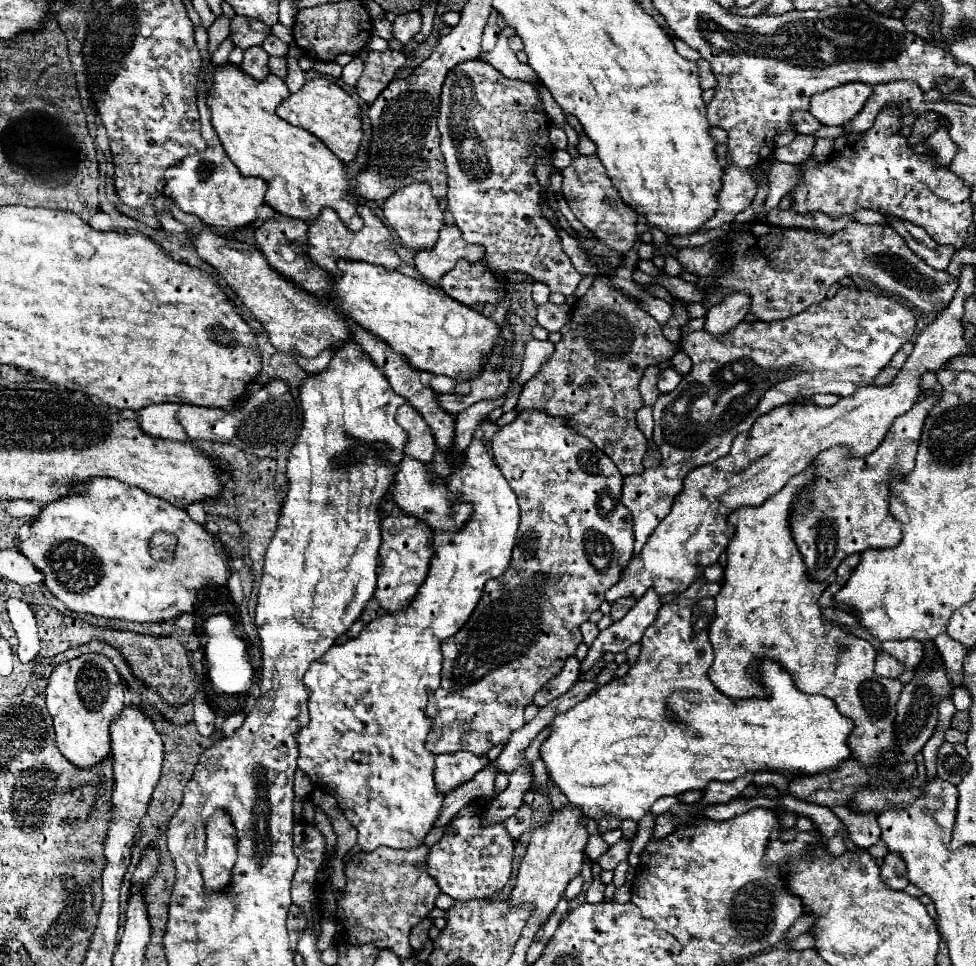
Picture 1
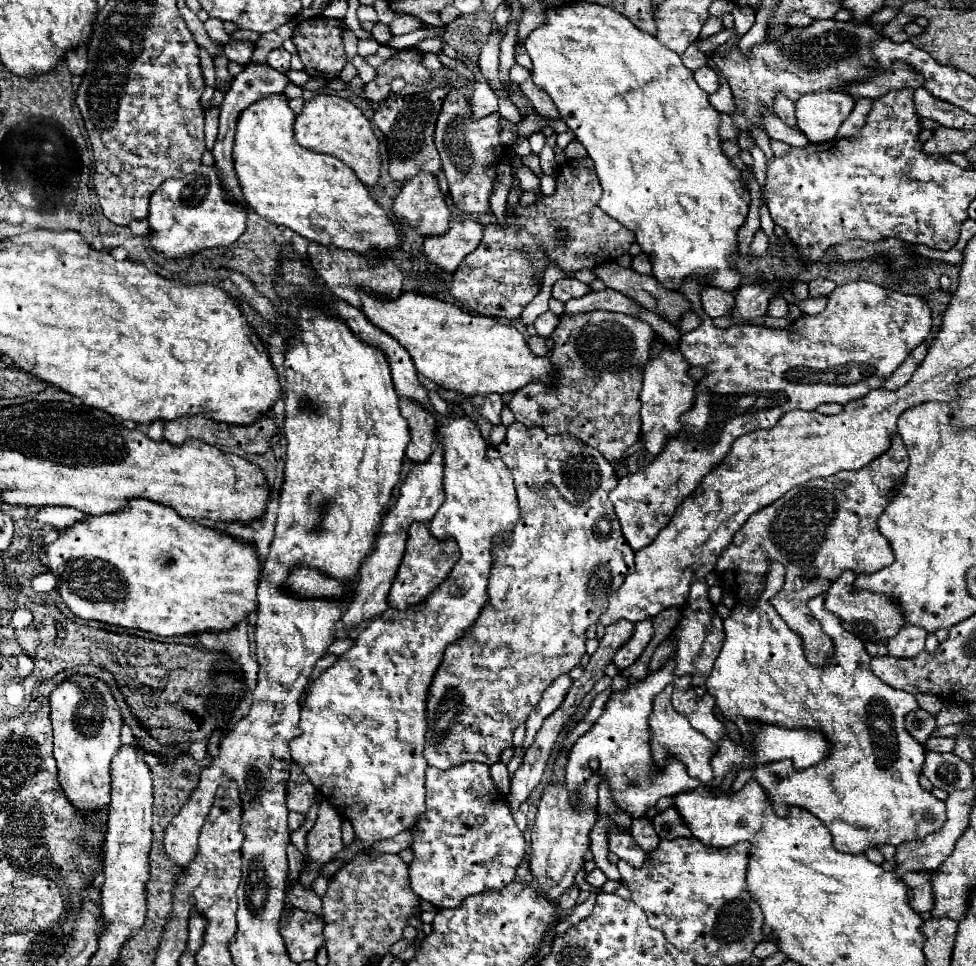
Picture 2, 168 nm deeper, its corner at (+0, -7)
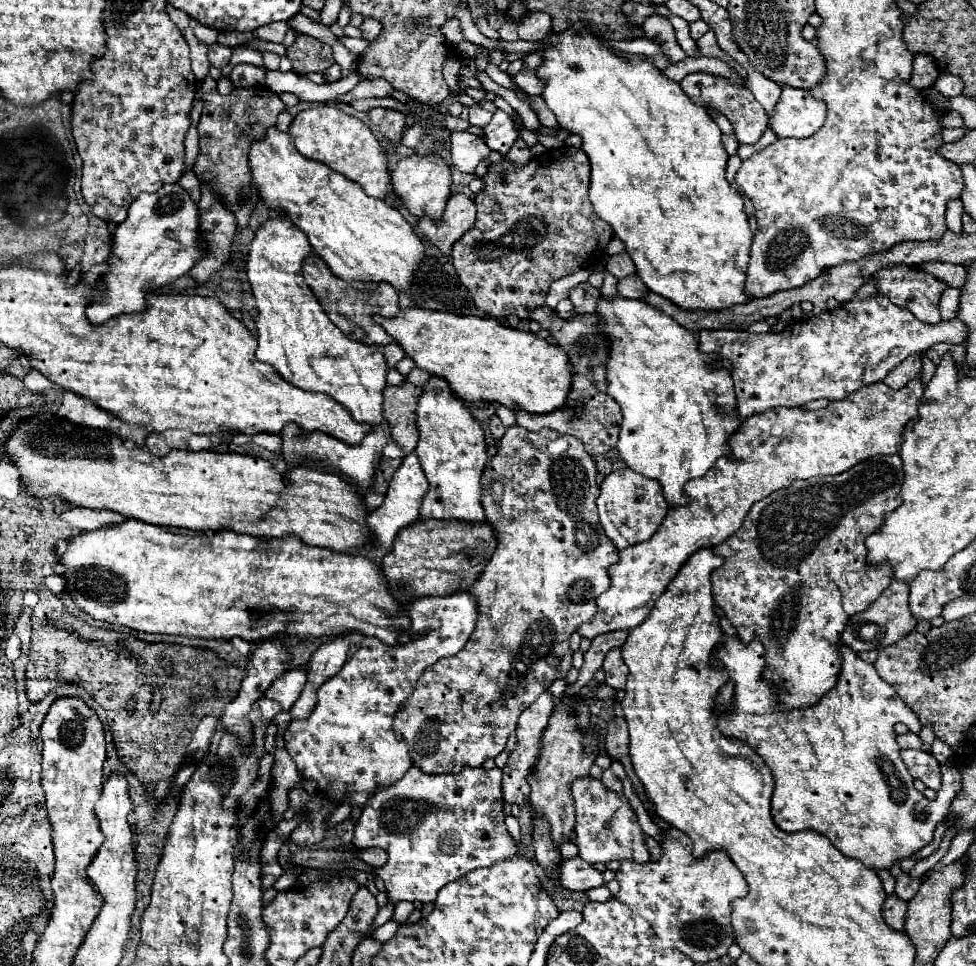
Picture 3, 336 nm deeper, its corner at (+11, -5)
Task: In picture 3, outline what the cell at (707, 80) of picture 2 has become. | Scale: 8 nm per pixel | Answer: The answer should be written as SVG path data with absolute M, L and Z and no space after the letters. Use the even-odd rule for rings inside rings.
M701 72L685 76L681 80L681 88L693 98L693 102L697 102L701 106L717 108L721 114L725 114L729 118L729 122L733 124L735 136L741 144L757 144L759 142L763 130L767 128L769 118L765 116L763 106L753 98L753 94L747 88L739 88L721 76L711 76L711 74L701 74Z

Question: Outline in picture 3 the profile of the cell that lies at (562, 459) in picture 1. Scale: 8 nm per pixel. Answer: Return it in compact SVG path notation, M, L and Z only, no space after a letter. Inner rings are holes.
M509 426L501 438L501 446L495 452L495 456L489 460L489 470L485 470L483 480L499 480L505 486L505 494L501 502L495 502L493 498L485 498L485 516L487 522L491 524L495 538L497 538L497 548L491 556L491 560L485 564L483 572L479 574L477 582L473 584L471 592L477 596L479 600L479 618L477 618L477 628L473 630L469 642L463 646L463 650L459 650L453 658L441 658L441 662L435 662L433 666L429 666L429 670L425 670L425 674L419 678L413 694L405 700L405 706L401 706L401 710L397 710L395 714L395 722L393 722L393 730L399 732L403 736L403 740L409 744L409 754L413 758L413 764L419 766L423 772L427 774L443 774L443 772L459 772L463 766L481 766L487 758L495 758L501 750L505 750L505 742L509 738L509 734L515 730L517 726L517 718L519 714L539 698L539 694L543 690L547 690L551 686L553 680L557 678L565 678L569 668L571 668L571 646L569 646L569 636L577 630L577 626L581 622L589 622L593 618L593 614L597 612L597 596L601 592L605 592L609 588L609 566L619 562L619 550L613 546L613 542L609 542L605 530L601 530L601 522L599 522L599 514L597 514L597 506L595 500L599 496L599 486L595 482L597 476L597 466L593 462L593 458L585 452L583 442L579 442L573 436L565 436L567 442L567 450L559 456L551 456L547 450L549 440L553 440L555 436L559 436L553 430L541 430L541 432L529 432L521 426Z

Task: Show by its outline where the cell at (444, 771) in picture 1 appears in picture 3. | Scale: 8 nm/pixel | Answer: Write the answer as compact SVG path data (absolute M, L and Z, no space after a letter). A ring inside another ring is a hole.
M413 766L397 784L393 784L393 786L389 786L389 788L383 788L383 790L377 790L377 794L373 794L373 798L367 802L367 806L365 806L365 810L363 810L363 814L361 814L359 822L357 822L357 826L355 826L355 838L353 838L353 844L355 844L355 846L361 846L361 848L365 848L365 846L379 846L379 848L383 848L383 850L389 854L387 864L381 866L381 868L375 868L375 874L383 880L383 884L385 884L385 888L387 888L387 898L389 898L387 908L385 908L385 910L383 910L383 908L379 910L379 914L377 914L377 918L375 918L375 926L381 926L381 924L387 922L385 918L389 918L387 912L389 912L389 908L391 908L391 902L401 902L401 900L411 900L411 902L415 902L415 900L419 900L419 902L435 902L435 900L437 900L437 892L439 892L445 884L449 884L449 882L453 882L453 880L465 876L467 872L471 872L471 870L475 870L475 868L495 866L497 862L505 862L505 860L513 858L519 850L517 850L517 846L515 846L513 836L507 832L503 818L505 818L505 814L503 814L501 770L499 770L499 768L485 770L483 766L479 766L479 768L465 766L465 770L461 770L459 774L433 774L433 776L431 776L431 774L425 774L423 770L419 770L417 766Z

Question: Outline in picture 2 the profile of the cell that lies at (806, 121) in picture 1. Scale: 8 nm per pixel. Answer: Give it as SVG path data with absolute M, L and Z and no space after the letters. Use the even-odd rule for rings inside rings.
M776 92L776 96L774 96L774 114L782 120L782 122L786 122L788 126L796 126L796 116L794 116L794 102L790 100L790 98L786 98L784 94L780 94L780 92Z

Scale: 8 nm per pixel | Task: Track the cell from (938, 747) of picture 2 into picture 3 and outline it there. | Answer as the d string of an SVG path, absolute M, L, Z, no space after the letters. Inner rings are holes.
M913 732L897 736L897 744L901 748L923 748L923 740L917 734L913 734Z

